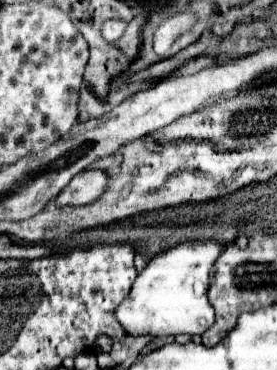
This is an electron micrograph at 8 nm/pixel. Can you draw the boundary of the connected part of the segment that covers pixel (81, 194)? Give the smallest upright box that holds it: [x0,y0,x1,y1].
[56,169,108,205]

